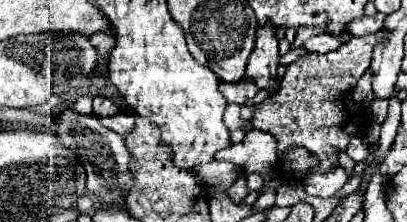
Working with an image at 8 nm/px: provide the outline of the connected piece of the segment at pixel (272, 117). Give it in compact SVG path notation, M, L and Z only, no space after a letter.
M385 31L353 37L349 43L343 43L339 49L325 55L311 53L311 57L293 61L285 77L281 79L279 93L267 97L263 103L255 105L253 127L269 131L277 139L277 153L283 153L287 147L303 145L321 161L321 173L337 167L335 153L347 149L351 137L363 133L363 123L369 121L369 115L361 105L351 101L351 89L355 81L369 69L371 53L375 43L385 37Z

